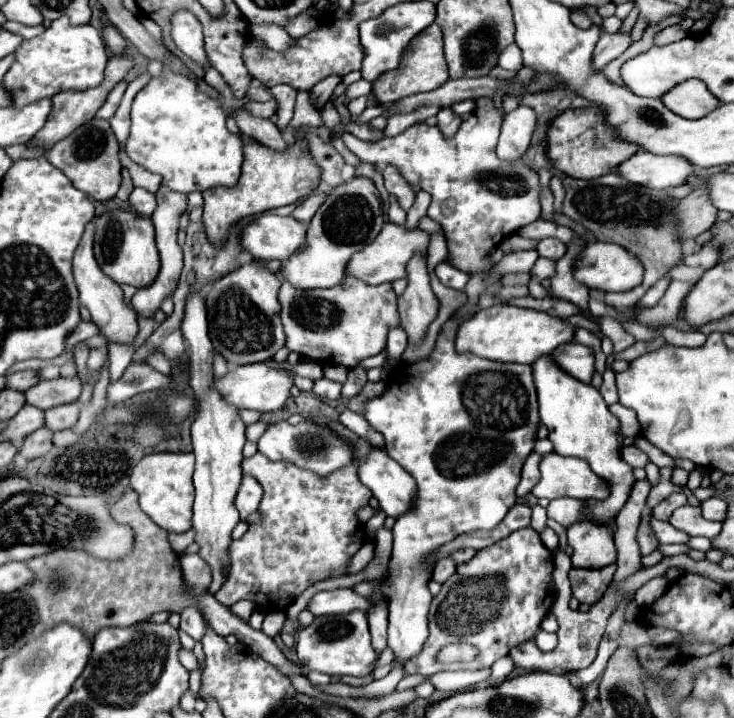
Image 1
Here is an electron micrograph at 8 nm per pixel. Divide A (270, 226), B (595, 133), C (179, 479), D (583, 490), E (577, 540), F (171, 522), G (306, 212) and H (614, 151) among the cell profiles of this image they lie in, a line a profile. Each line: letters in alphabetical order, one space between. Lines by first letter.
A
B H
C F
D
E
G

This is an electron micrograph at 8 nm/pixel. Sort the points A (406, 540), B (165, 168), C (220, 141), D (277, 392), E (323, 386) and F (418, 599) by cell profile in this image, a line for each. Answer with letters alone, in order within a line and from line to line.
A F
B C
D
E

